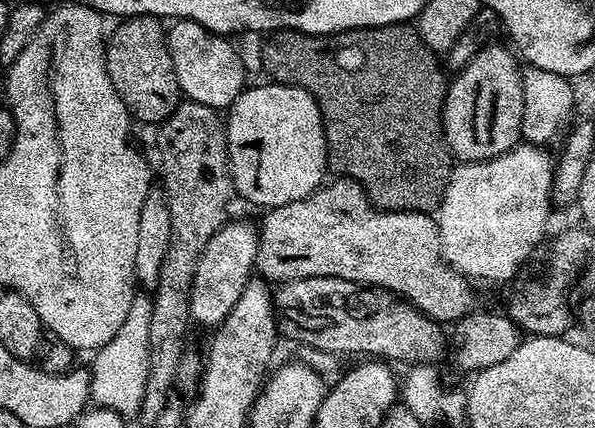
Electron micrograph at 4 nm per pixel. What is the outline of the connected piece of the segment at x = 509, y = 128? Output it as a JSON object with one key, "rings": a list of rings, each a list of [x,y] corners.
{"rings":[[[488,43],[478,49],[470,63],[454,74],[455,81],[453,77],[447,86],[447,97],[443,100],[443,137],[447,140],[448,150],[460,162],[493,160],[520,144],[525,111],[523,74],[516,54],[506,44],[504,45]]]}

